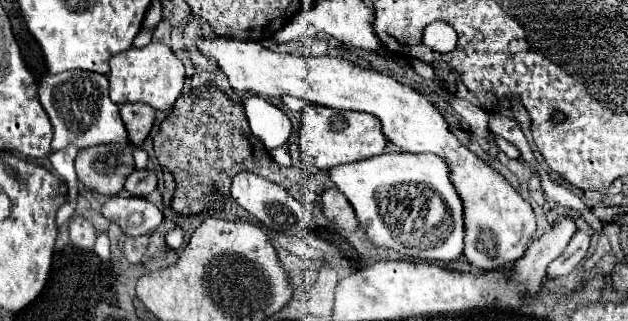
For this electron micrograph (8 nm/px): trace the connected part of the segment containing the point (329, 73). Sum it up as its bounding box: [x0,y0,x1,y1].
[197,36,535,270]

